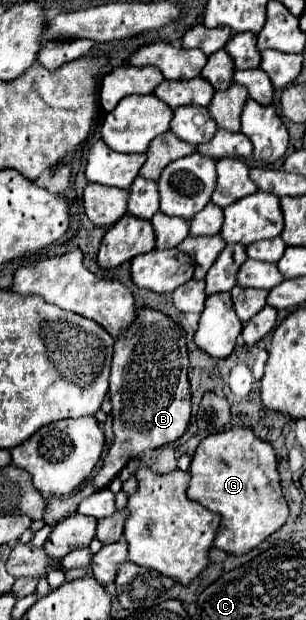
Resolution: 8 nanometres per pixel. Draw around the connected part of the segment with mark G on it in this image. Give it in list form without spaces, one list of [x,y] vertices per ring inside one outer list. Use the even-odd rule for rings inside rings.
[[[230,428],[220,434],[212,434],[200,442],[200,446],[194,452],[192,464],[190,464],[190,486],[188,486],[188,498],[202,504],[204,508],[222,514],[222,524],[218,528],[218,536],[214,540],[216,548],[222,548],[228,554],[240,556],[256,548],[260,542],[264,542],[270,534],[274,534],[288,518],[288,502],[282,494],[280,476],[278,476],[278,462],[274,448],[260,440],[250,428]]]

